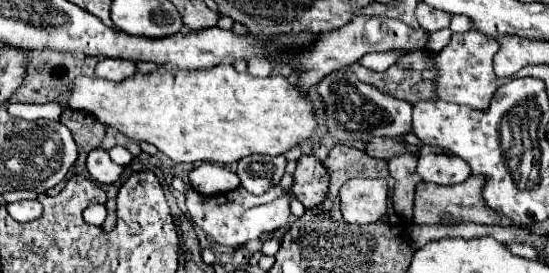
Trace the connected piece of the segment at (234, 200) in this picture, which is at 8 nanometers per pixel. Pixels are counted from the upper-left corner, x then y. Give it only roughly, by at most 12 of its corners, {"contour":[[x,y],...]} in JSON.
{"contour":[[280,186],[260,196],[236,188],[206,196],[186,190],[190,218],[236,248],[284,228],[290,198]]}

